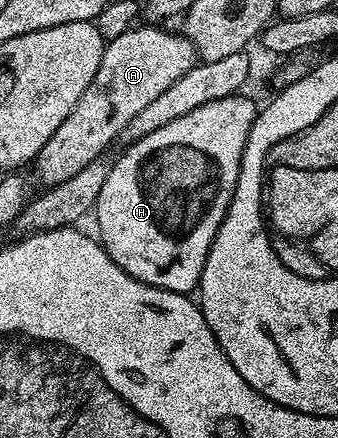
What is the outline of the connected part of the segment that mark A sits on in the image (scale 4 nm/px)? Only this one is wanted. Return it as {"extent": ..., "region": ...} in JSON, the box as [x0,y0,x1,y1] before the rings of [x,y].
{"extent":[33,24,197,187],"region":[[[139,24],[104,45],[97,76],[89,80],[89,88],[81,92],[81,100],[73,104],[73,112],[69,112],[61,128],[49,136],[49,144],[41,148],[33,163],[35,174],[44,187],[61,184],[77,176],[85,164],[103,158],[125,124],[196,65],[197,55],[190,40],[165,29],[158,25]]]}

